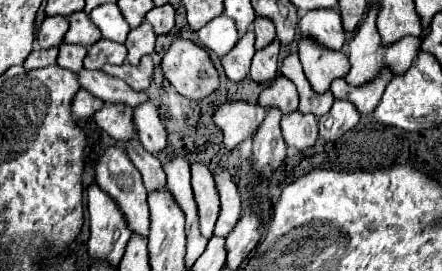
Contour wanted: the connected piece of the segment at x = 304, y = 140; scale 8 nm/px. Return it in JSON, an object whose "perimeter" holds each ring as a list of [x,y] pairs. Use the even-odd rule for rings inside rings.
{"perimeter":[[[286,114],[282,116],[282,136],[290,148],[304,152],[312,148],[318,138],[318,122],[312,114]]]}

